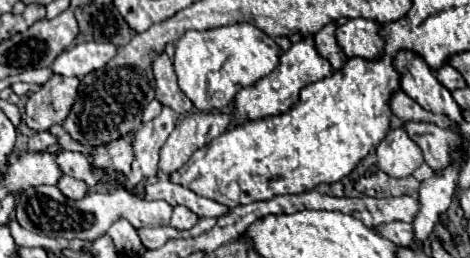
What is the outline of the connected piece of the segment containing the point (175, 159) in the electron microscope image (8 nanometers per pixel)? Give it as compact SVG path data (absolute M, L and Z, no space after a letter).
M194 112L176 124L160 152L160 172L170 174L178 170L192 156L194 150L206 146L210 140L226 132L230 114L224 112Z

